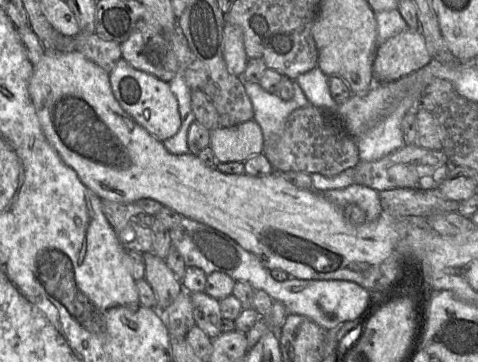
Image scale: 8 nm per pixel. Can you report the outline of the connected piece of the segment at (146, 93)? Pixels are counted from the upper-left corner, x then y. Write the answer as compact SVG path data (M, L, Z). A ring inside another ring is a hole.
M121 58L109 74L112 92L122 107L139 125L159 141L174 136L181 125L178 102L167 82L135 69Z

